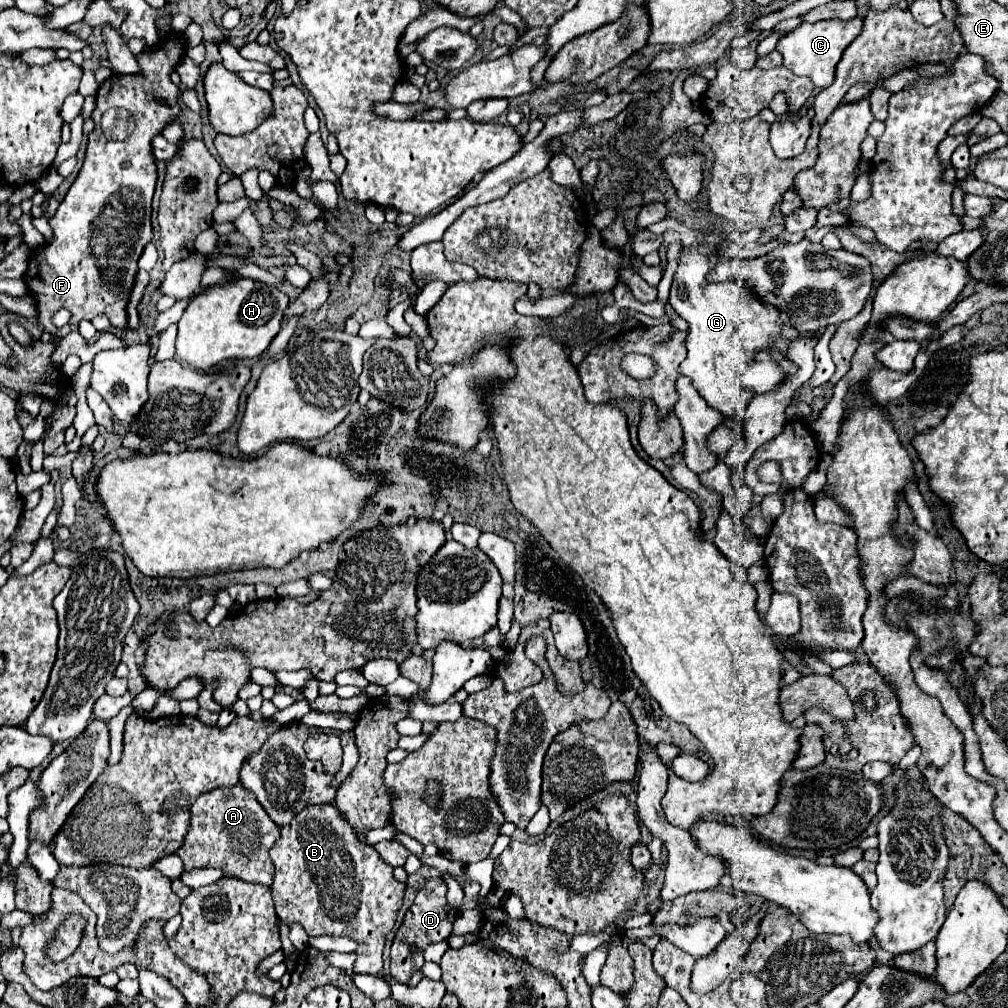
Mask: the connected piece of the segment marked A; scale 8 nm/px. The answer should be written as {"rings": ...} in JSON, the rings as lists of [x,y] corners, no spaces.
{"rings":[[[237,783],[233,787],[213,789],[193,803],[189,831],[175,855],[181,857],[185,871],[199,867],[219,867],[225,877],[229,875],[249,883],[271,885],[273,863],[269,859],[269,849],[277,837],[279,827],[257,803],[257,797]]]}

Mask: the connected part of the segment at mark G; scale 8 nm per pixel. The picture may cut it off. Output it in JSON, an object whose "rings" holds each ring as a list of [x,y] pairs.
{"rings":[[[701,243],[697,247],[683,247],[677,259],[677,271],[673,275],[673,283],[671,283],[671,297],[669,303],[671,307],[689,323],[689,333],[687,333],[687,359],[679,365],[679,373],[687,375],[695,389],[699,391],[699,395],[719,413],[723,413],[727,419],[735,419],[733,429],[739,433],[739,441],[743,441],[743,421],[741,421],[741,413],[747,407],[747,403],[751,401],[751,393],[743,391],[735,385],[733,377],[733,367],[735,363],[745,363],[751,361],[755,357],[757,351],[767,349],[773,341],[779,339],[781,333],[781,325],[777,323],[779,319],[779,309],[765,305],[765,301],[761,301],[753,289],[749,289],[747,285],[737,283],[735,279],[723,281],[723,283],[709,283],[707,277],[709,273],[717,267],[717,263],[721,263],[721,255],[719,255],[721,245],[711,245],[711,243]]]}

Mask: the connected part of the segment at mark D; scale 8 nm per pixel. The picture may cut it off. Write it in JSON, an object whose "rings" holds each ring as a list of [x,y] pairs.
{"rings":[[[441,877],[429,879],[427,885],[417,893],[411,909],[405,913],[403,925],[399,927],[399,931],[393,939],[393,945],[391,945],[391,975],[399,983],[409,983],[411,975],[423,967],[423,963],[425,963],[423,953],[425,953],[427,945],[443,941],[451,935],[457,913],[447,905],[445,893],[447,893],[447,883]]]}

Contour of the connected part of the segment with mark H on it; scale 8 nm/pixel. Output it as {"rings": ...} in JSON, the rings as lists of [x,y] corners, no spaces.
{"rings":[[[253,279],[207,287],[205,293],[193,297],[179,321],[177,359],[197,371],[207,371],[221,361],[259,357],[279,333],[287,305],[289,297],[285,293]]]}

